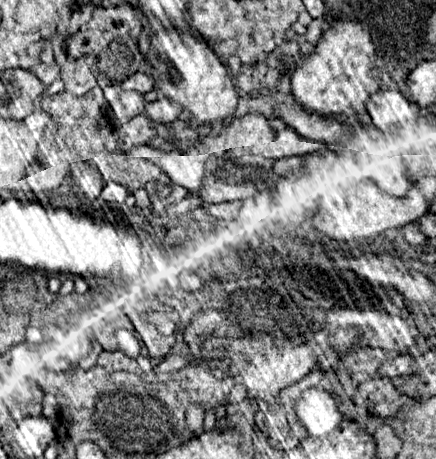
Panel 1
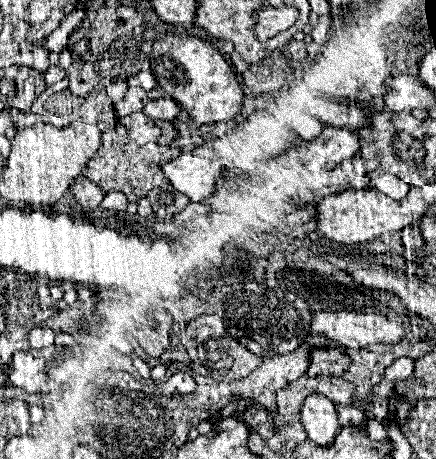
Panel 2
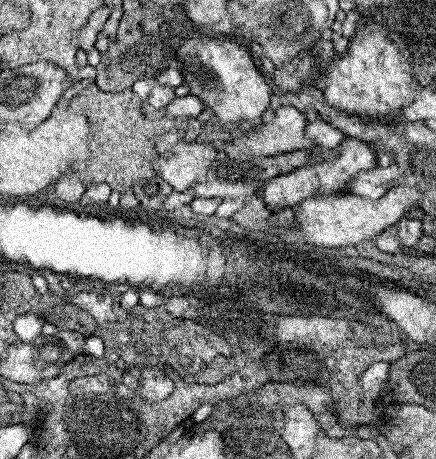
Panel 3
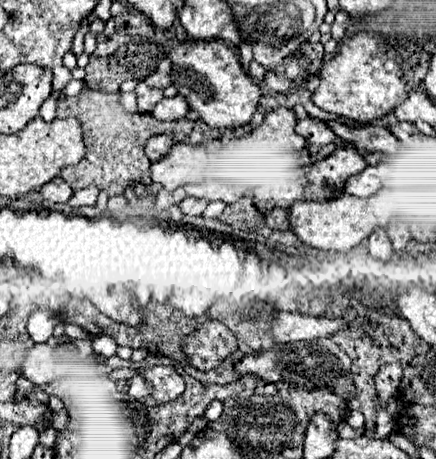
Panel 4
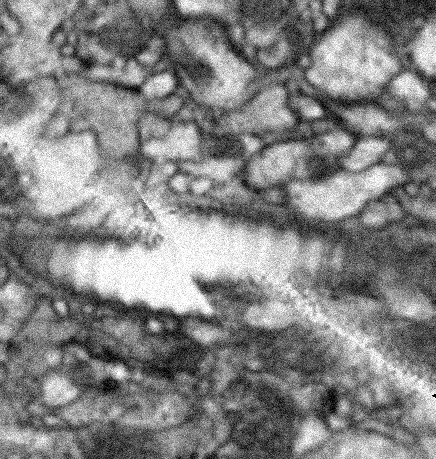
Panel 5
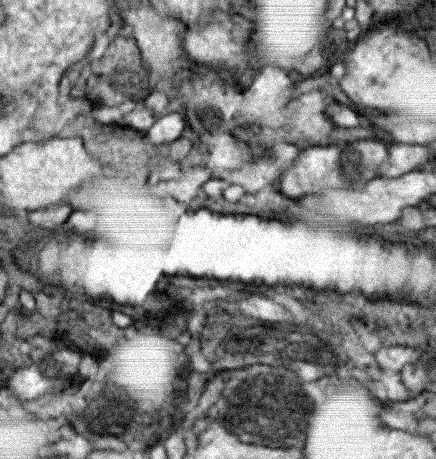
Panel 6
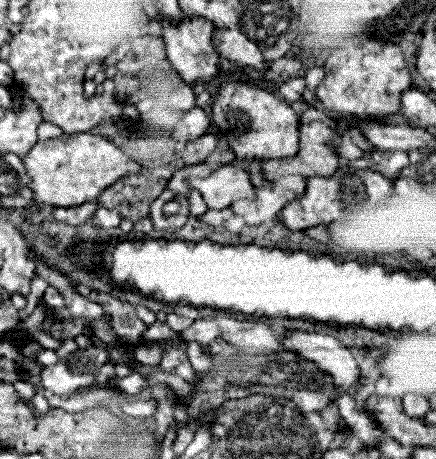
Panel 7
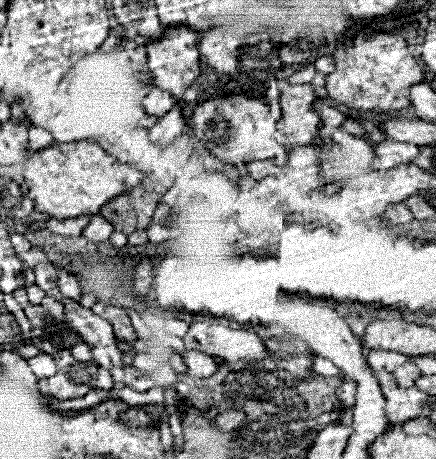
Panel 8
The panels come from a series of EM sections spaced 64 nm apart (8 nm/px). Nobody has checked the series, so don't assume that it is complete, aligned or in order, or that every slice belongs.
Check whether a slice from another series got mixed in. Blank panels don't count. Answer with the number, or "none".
none

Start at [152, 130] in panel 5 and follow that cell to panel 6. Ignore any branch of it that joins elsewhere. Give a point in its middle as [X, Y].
[168, 172]

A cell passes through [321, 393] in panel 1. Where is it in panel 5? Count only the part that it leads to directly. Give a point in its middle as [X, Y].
[313, 434]

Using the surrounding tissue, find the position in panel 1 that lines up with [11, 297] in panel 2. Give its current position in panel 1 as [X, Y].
[9, 289]

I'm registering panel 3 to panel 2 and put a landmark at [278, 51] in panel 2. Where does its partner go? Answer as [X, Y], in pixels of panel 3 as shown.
[304, 47]

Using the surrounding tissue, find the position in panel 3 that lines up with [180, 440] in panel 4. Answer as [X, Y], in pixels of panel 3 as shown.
[168, 440]

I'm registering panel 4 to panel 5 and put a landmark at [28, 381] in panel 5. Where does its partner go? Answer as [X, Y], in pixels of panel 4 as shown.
[19, 357]

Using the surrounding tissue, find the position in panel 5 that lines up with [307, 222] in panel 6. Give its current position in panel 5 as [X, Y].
[273, 215]

